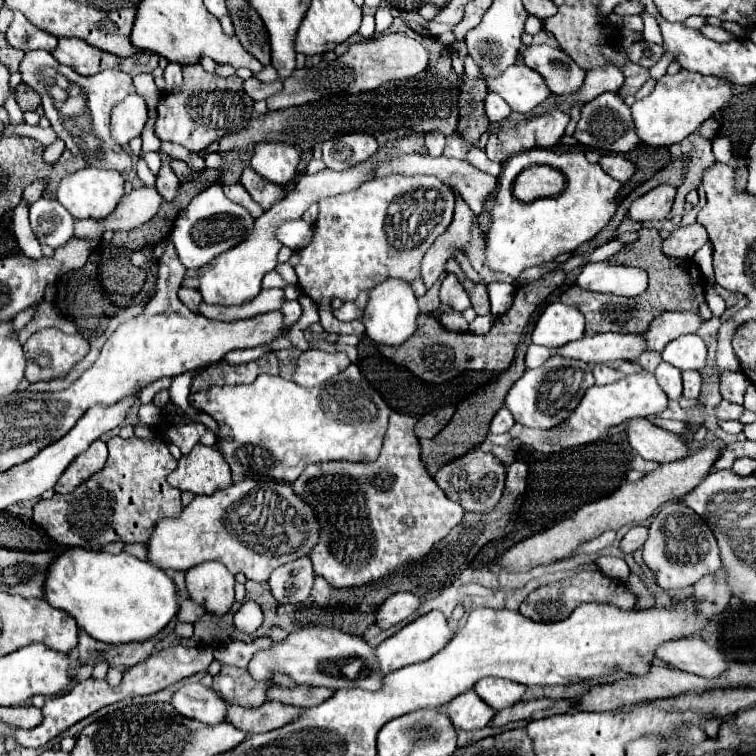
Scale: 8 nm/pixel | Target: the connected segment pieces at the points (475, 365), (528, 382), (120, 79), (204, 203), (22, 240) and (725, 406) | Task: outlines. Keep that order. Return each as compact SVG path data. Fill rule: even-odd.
M554 270L554 272L548 272L546 276L542 276L540 280L518 286L518 290L514 294L512 308L504 316L500 316L494 322L494 326L490 328L490 332L484 336L476 336L470 332L462 332L462 334L450 332L434 316L420 314L416 334L408 342L404 342L404 346L388 346L388 348L380 346L380 352L394 364L400 364L400 366L408 368L410 372L414 372L418 378L422 378L426 382L436 382L436 384L446 382L464 370L504 372L512 364L514 350L520 342L522 330L528 324L532 312L536 310L536 306L542 300L546 300L546 296L550 296L564 282L564 278L566 278L564 270Z
M552 354L540 368L526 370L524 376L510 388L506 396L506 408L522 426L536 430L552 430L576 410L576 406L584 398L584 392L590 386L594 386L594 378L588 364Z
M44 50L26 52L24 60L20 62L20 74L22 82L40 94L46 118L72 154L100 168L116 168L120 172L128 172L132 168L130 156L122 146L110 144L108 132L112 108L134 92L132 76L118 70L104 70L96 76L80 76L72 68L56 62L54 56Z
M212 184L196 198L192 198L188 208L180 212L170 240L174 242L178 258L186 268L200 268L222 252L228 252L230 248L244 242L254 232L254 224L256 218L252 218L248 210L226 198L226 194L222 192L222 184Z
M20 202L16 206L12 222L14 222L14 234L16 234L20 250L28 258L40 260L42 258L42 246L36 242L36 236L34 236L32 228L30 228L30 222L28 222L28 204L26 202Z
M722 400L720 406L718 406L718 410L716 410L716 416L718 416L720 420L740 420L742 412L744 412L744 406Z

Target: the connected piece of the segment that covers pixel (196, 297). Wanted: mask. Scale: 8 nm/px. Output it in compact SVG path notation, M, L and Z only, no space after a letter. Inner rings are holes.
M180 288L178 298L180 298L182 304L186 304L192 312L198 312L198 306L200 306L200 302L202 302L198 290L192 290L192 288Z

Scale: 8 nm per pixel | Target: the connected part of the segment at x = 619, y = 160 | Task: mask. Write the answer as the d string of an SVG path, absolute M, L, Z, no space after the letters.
M604 154L598 164L606 174L610 174L618 182L626 182L634 172L634 164L630 160L626 160L626 158L622 158L622 156Z

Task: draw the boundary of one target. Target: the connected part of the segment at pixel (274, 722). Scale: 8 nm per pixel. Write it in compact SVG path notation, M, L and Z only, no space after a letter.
M266 702L252 710L228 706L226 722L242 732L260 734L260 732L274 730L276 726L284 726L288 718L296 718L296 714L302 714L302 712L304 710L296 710L294 706L284 706L280 702Z

